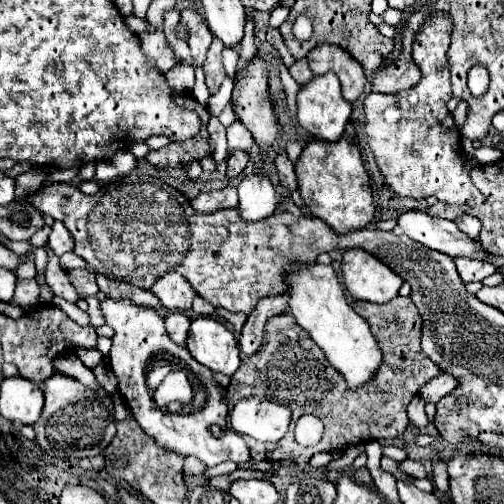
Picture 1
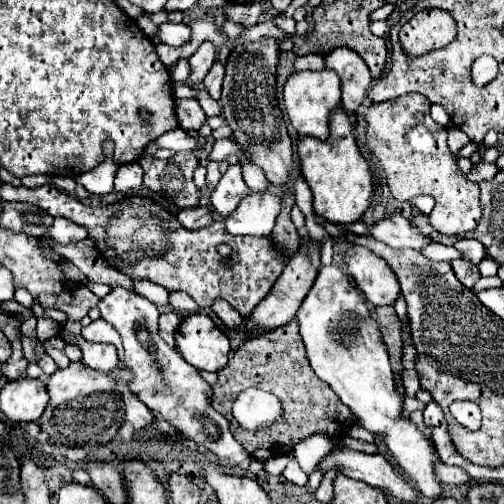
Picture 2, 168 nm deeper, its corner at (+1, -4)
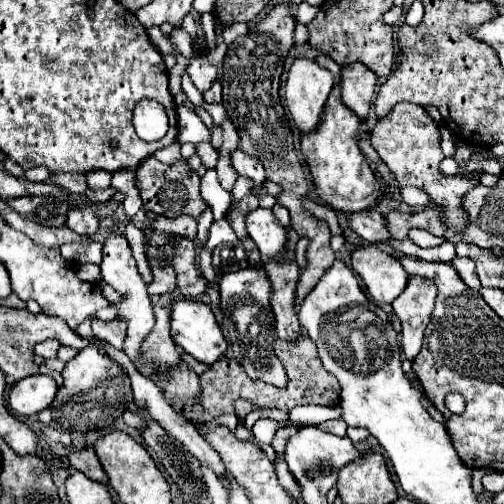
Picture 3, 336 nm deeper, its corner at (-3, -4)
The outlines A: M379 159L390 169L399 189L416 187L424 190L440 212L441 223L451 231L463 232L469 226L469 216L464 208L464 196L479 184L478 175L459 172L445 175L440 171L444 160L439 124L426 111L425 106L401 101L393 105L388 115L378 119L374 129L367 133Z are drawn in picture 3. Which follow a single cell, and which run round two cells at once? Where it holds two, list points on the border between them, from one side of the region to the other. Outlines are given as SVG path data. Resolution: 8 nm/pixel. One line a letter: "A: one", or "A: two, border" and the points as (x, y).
A: one

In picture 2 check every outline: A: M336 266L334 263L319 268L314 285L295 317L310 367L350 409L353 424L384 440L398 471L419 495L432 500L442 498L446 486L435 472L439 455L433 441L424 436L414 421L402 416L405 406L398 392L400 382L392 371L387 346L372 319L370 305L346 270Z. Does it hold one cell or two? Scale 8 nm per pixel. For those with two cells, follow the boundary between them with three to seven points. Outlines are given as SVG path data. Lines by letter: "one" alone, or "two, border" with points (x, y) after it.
A: one

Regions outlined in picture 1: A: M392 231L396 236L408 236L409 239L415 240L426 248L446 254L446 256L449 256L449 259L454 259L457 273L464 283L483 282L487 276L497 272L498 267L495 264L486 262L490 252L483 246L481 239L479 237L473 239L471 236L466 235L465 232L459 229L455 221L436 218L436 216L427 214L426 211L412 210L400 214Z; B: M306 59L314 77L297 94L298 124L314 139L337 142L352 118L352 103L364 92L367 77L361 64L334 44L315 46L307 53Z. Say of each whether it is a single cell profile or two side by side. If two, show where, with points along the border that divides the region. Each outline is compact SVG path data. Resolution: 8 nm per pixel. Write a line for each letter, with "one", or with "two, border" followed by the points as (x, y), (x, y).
A: two, border (454, 259), (462, 256), (485, 262)
B: two, border (314, 76), (332, 71), (340, 82), (341, 94), (351, 103)

